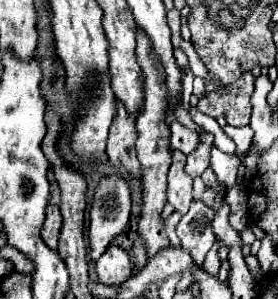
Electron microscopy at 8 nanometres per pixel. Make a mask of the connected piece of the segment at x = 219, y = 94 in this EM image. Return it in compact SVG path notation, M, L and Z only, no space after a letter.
M245 71L235 83L229 83L223 89L211 91L209 95L199 99L197 109L209 117L225 115L227 123L233 127L249 125L249 99L253 93L253 73Z

